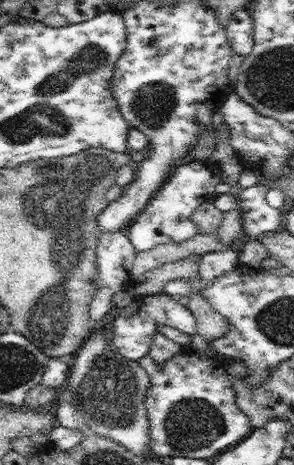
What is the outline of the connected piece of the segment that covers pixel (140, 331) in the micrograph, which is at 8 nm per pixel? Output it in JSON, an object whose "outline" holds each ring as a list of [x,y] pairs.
{"outline":[[[167,293],[154,294],[153,296],[136,296],[135,301],[130,306],[117,310],[117,312],[118,318],[114,320],[112,345],[122,356],[133,361],[139,361],[140,358],[149,354],[153,336],[159,326],[176,328],[189,335],[197,333],[196,318],[192,316],[192,312]]]}

